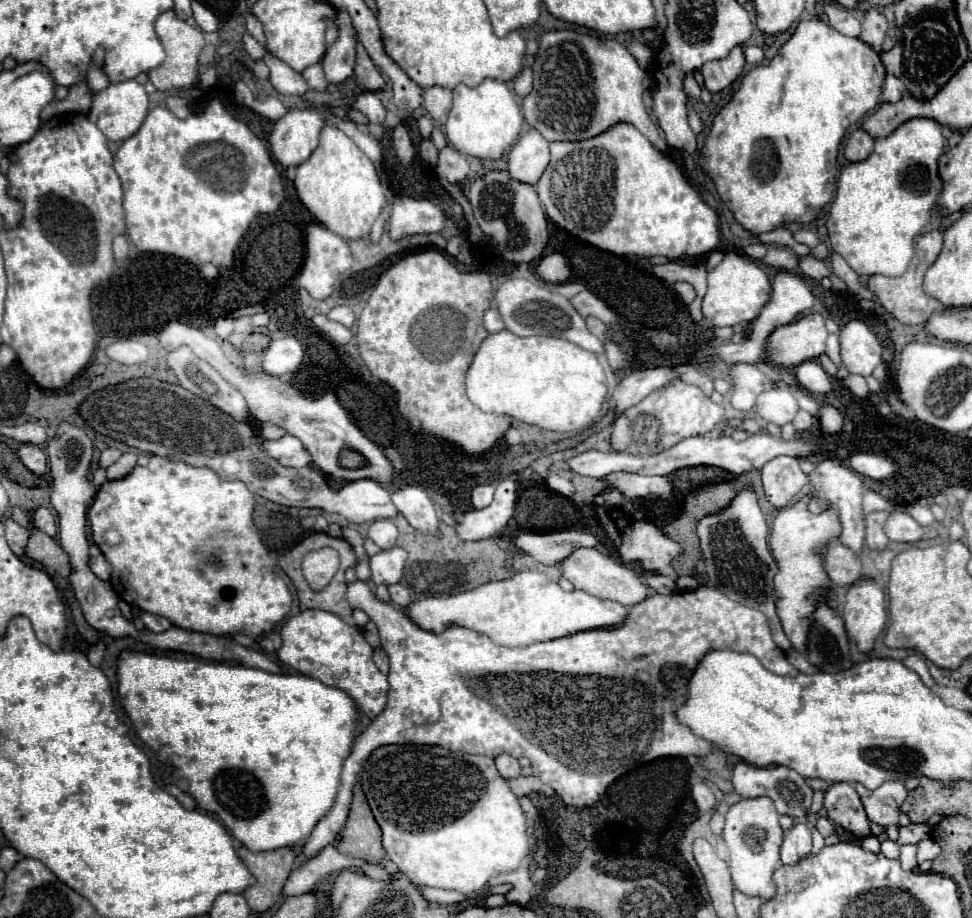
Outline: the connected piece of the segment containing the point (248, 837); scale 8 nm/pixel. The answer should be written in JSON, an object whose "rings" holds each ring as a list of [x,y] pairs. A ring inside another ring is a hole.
{"rings":[[[125,649],[121,651],[117,659],[117,693],[121,707],[125,709],[127,717],[131,719],[137,737],[155,753],[159,755],[165,763],[161,769],[163,783],[167,785],[177,785],[185,793],[193,795],[197,807],[205,813],[215,815],[225,829],[229,829],[231,837],[241,841],[249,851],[271,851],[279,847],[293,847],[297,843],[305,843],[309,839],[309,833],[313,827],[319,823],[319,819],[331,809],[335,801],[335,793],[339,787],[339,775],[345,757],[349,755],[355,739],[355,723],[357,723],[357,713],[355,713],[355,703],[353,699],[335,687],[327,687],[321,681],[297,673],[287,673],[287,675],[273,675],[261,669],[249,669],[241,665],[229,665],[229,663],[213,663],[213,661],[203,661],[203,659],[173,659],[165,655],[153,655],[145,651],[133,651]]]}

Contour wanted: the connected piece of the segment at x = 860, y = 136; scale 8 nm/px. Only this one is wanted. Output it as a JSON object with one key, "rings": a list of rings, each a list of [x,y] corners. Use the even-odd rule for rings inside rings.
{"rings":[[[857,129],[849,135],[845,147],[843,147],[843,155],[847,161],[857,163],[857,161],[865,161],[865,157],[869,157],[869,153],[873,151],[873,139],[863,131]]]}

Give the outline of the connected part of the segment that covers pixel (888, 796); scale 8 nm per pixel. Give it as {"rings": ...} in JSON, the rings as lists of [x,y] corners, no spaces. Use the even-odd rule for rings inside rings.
{"rings":[[[885,781],[877,789],[865,789],[861,783],[855,785],[869,821],[885,827],[891,841],[899,837],[899,807],[907,797],[903,781]]]}

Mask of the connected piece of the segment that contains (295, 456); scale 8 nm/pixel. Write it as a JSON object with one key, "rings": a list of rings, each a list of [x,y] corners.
{"rings":[[[283,435],[277,441],[265,441],[263,449],[269,457],[277,459],[281,465],[287,465],[287,467],[305,467],[311,463],[309,451],[293,435]]]}

